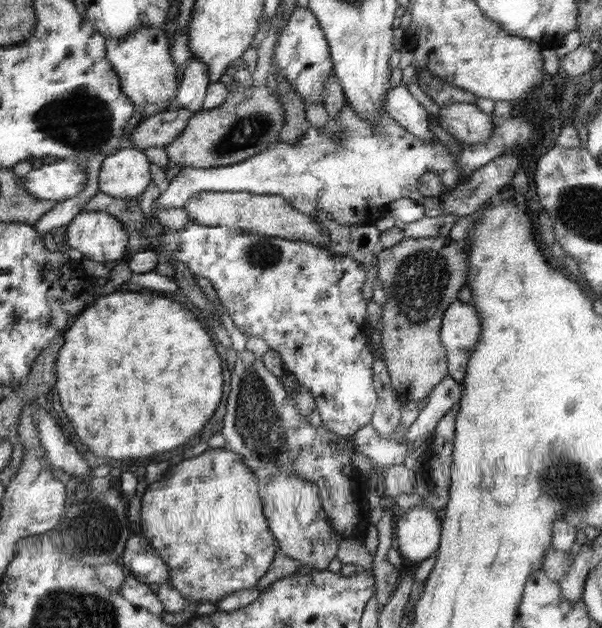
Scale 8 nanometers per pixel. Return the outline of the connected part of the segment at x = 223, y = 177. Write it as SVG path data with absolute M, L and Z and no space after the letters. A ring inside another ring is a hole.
M347 102L343 104L339 116L331 118L324 127L311 127L303 134L303 137L294 144L273 143L261 153L237 162L230 166L217 166L214 168L190 168L182 166L180 172L167 182L160 195L153 202L153 208L185 208L185 205L197 196L199 192L249 192L261 195L276 195L288 199L295 209L310 215L314 222L320 226L322 234L330 234L328 227L322 225L320 218L315 218L316 211L324 211L334 218L334 222L342 226L360 226L361 224L375 225L379 219L388 214L388 203L397 198L411 198L423 205L425 216L440 216L445 214L441 195L427 196L420 194L418 190L419 178L426 172L434 172L440 177L443 192L452 190L462 177L468 177L475 170L488 165L495 158L508 155L514 150L524 148L532 137L534 123L525 115L496 116L491 113L494 123L493 135L488 142L482 144L461 144L462 149L458 153L458 159L450 155L446 145L442 145L438 139L422 140L412 134L406 127L396 122L392 117L377 118L373 122L360 118L352 106Z

